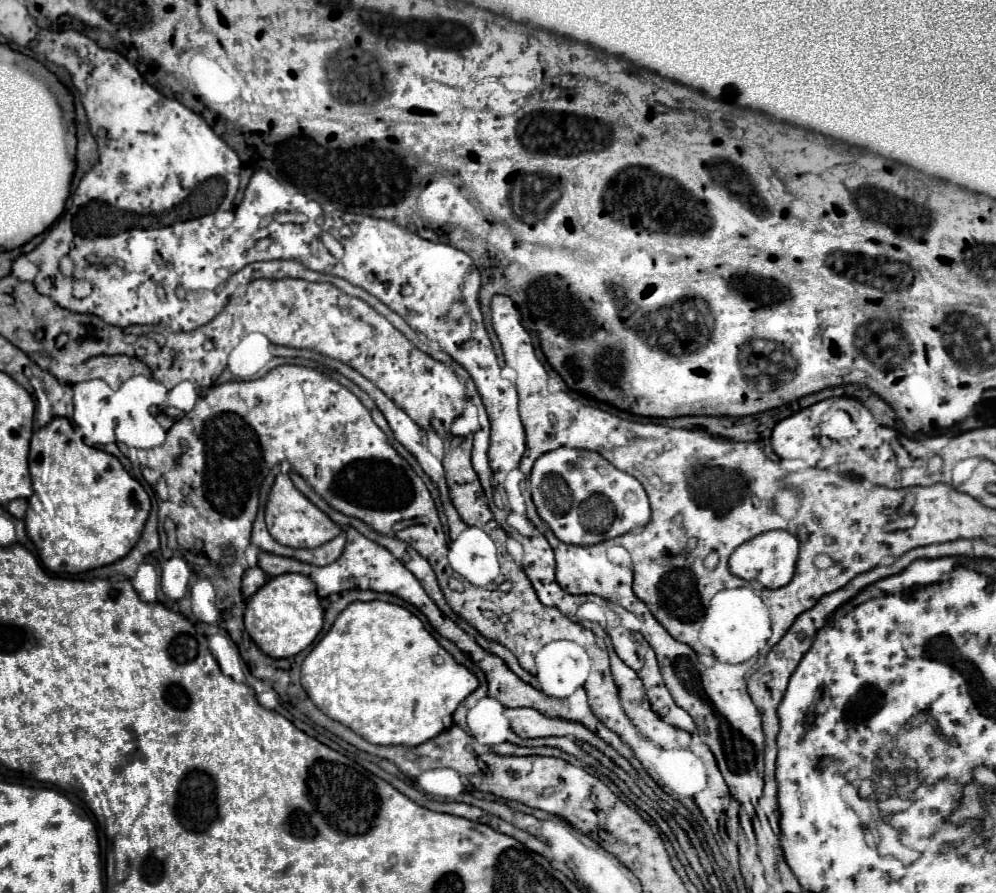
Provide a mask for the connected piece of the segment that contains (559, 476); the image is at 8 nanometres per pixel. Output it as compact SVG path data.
M553 449L535 461L529 483L539 517L551 527L557 539L569 545L597 545L643 529L651 521L651 507L643 485L595 451Z

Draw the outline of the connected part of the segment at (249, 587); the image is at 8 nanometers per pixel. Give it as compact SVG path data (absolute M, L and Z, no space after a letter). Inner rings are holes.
M259 567L247 569L243 573L243 595L245 597L251 597L259 587L263 587L265 581L267 581L267 575Z

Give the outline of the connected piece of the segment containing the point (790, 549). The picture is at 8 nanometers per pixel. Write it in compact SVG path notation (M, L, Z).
M767 531L761 533L741 547L737 547L729 559L729 569L733 575L745 581L757 581L767 589L781 589L791 583L799 557L799 541L787 531Z

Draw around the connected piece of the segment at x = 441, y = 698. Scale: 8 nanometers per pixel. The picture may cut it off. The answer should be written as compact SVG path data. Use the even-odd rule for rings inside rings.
M355 601L335 619L329 633L301 665L301 685L309 699L331 719L357 731L375 745L421 745L453 725L453 711L477 689L477 677L459 665L405 607L385 601Z

